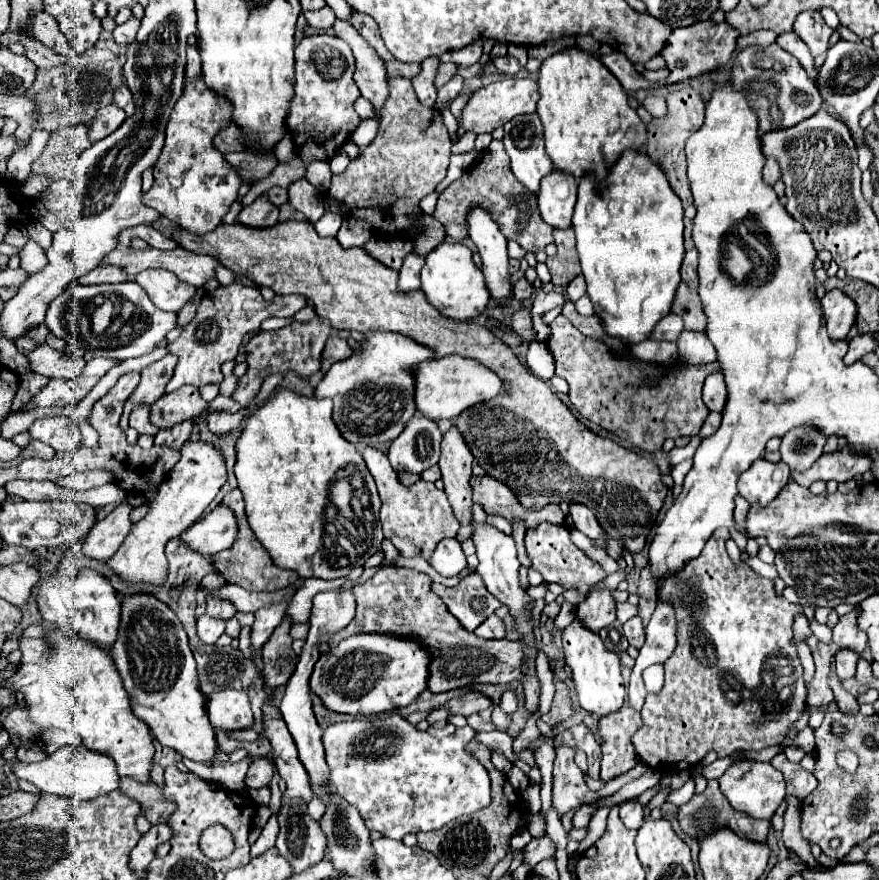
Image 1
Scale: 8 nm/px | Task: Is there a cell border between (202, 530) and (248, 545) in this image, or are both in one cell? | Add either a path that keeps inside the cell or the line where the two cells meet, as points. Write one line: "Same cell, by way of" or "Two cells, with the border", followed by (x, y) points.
Two cells, with the border (210, 559), (212, 556), (216, 556), (217, 553), (232, 547), (237, 538), (237, 516), (223, 502)

